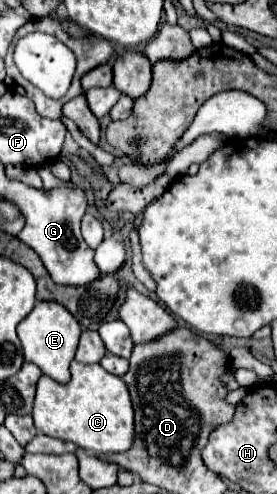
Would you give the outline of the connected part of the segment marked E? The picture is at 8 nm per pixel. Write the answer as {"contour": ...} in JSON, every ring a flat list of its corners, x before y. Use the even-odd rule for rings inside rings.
{"contour":[[36,303,32,313,18,325,18,337,22,341,24,357,26,361,34,363,44,375,58,383,70,381,70,361,74,359,78,337,80,337,80,325,78,321,58,303]]}

